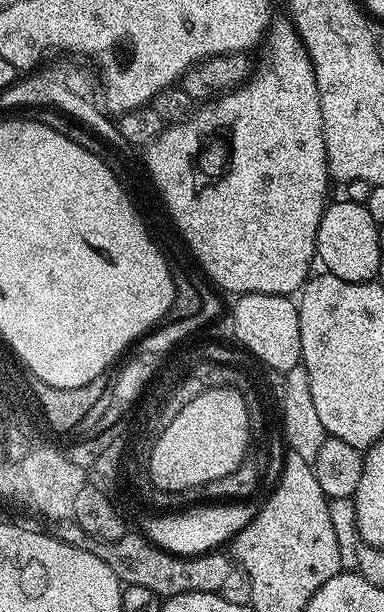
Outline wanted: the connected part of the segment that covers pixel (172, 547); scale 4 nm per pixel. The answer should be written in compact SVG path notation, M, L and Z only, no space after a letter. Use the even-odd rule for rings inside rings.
M208 502L203 506L189 506L183 510L168 510L152 516L142 524L143 535L153 544L175 556L202 556L227 545L256 516L257 505L252 502Z

